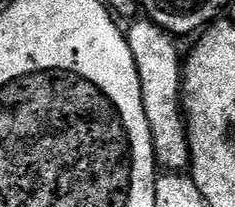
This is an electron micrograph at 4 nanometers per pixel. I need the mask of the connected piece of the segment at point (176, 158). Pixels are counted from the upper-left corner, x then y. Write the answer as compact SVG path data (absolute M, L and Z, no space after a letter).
M147 17L141 20L141 23L127 28L126 34L142 85L142 105L146 109L146 121L150 125L156 162L165 172L184 173L189 170L192 158L182 102L182 55L180 59L180 51L176 48L177 40L169 32L163 31Z

